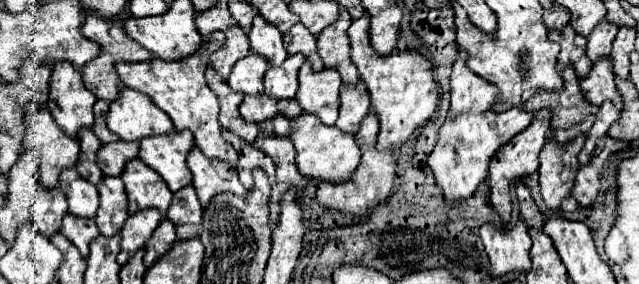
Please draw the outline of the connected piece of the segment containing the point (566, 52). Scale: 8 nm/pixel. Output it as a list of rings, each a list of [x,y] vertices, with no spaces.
[[[567,25],[567,29],[561,29],[559,35],[561,35],[559,63],[573,65],[577,69],[577,73],[583,77],[587,73],[587,69],[591,67],[591,63],[587,63],[587,55],[585,55],[587,37],[579,37],[575,33],[575,29],[571,29],[571,25]]]

